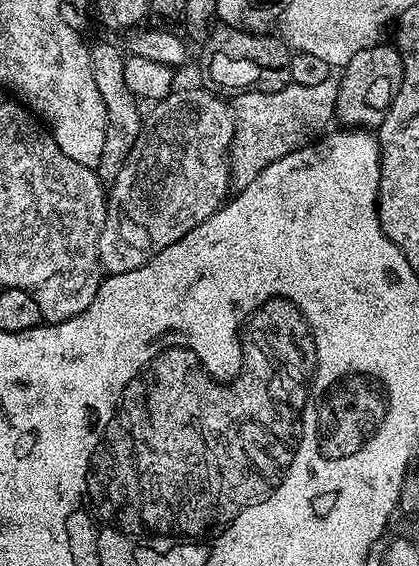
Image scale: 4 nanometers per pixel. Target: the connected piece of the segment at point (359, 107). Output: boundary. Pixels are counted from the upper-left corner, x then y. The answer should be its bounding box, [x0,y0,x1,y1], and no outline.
[335,43,403,130]

